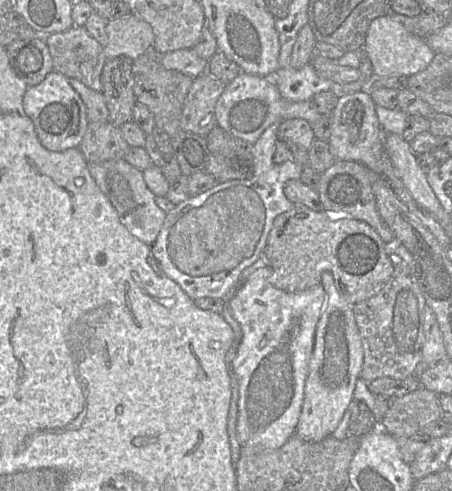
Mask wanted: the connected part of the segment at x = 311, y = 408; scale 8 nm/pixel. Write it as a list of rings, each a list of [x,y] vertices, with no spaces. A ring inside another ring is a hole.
[[[330,272],[322,273],[320,283],[327,295],[327,301],[316,326],[303,405],[295,431],[296,435],[309,442],[321,441],[337,428],[353,400],[355,385],[364,362],[363,345],[353,305],[341,295]]]

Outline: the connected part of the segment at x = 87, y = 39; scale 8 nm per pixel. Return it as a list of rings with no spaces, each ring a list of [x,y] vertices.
[[[84,26],[49,34],[45,41],[53,61],[53,71],[74,78],[102,93],[101,73],[106,57],[103,46]]]

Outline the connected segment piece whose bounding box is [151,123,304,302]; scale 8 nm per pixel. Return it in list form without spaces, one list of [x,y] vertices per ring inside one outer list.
[[[279,123],[269,126],[253,144],[254,170],[249,179],[229,180],[217,183],[213,188],[189,198],[166,214],[160,232],[151,250],[164,273],[176,282],[192,299],[212,297],[227,300],[244,281],[242,272],[251,266],[264,252],[274,219],[294,204],[284,194],[284,184],[300,179],[304,166],[293,161],[274,162]]]

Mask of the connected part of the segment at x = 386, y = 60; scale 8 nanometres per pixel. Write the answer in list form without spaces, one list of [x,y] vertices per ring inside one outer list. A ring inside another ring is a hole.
[[[388,15],[380,16],[371,22],[363,50],[371,61],[373,74],[379,77],[414,75],[426,69],[436,54],[428,46],[425,38],[412,34]]]

